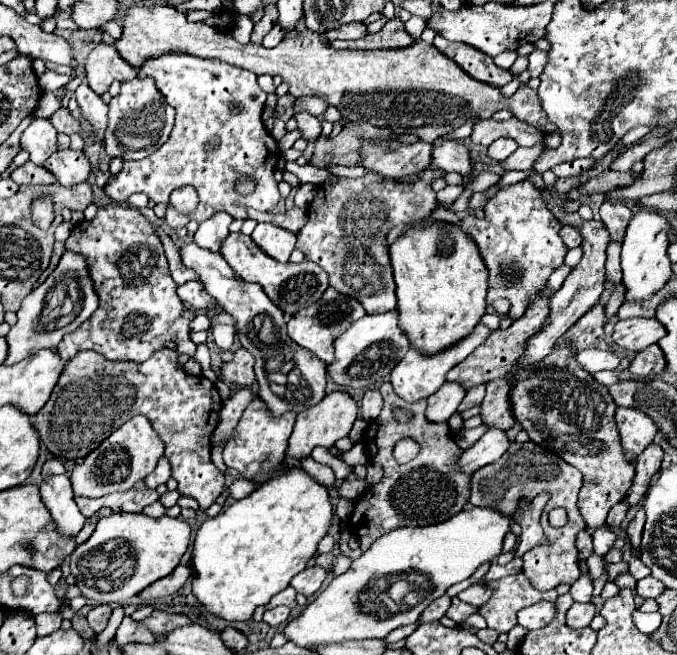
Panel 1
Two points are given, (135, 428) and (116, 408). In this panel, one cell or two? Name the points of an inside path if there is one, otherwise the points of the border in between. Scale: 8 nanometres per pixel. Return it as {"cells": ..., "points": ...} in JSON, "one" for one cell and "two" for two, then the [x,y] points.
{"cells":"two","points":[[107,439],[113,432],[116,432],[125,424],[127,420],[130,420],[133,416],[143,415],[149,418],[161,440]]}

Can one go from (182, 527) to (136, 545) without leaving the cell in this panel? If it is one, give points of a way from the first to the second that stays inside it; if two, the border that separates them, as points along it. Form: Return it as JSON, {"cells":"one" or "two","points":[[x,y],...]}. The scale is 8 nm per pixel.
{"cells":"one","points":[[159,533]]}

